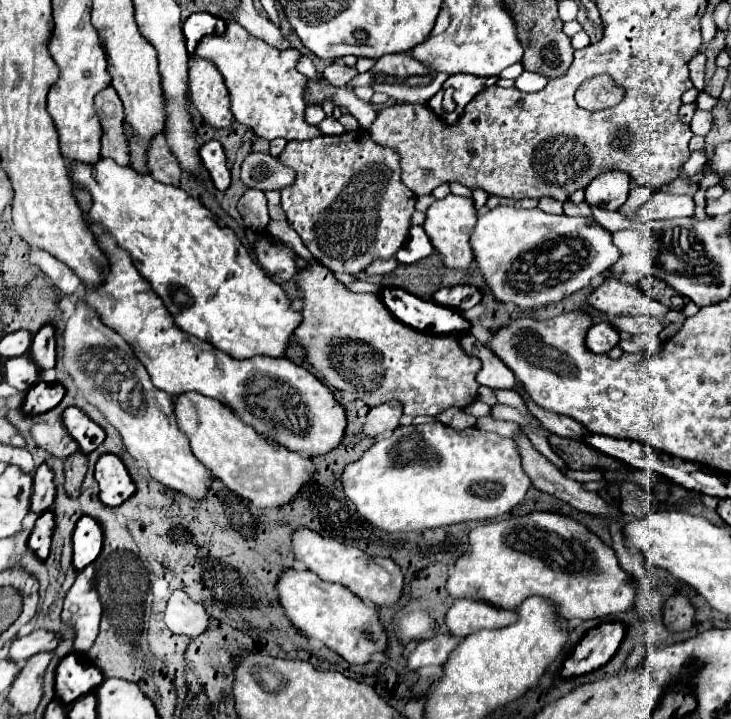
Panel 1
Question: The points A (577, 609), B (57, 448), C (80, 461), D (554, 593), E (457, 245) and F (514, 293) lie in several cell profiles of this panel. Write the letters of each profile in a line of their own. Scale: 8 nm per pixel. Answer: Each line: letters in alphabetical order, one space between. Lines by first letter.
A D
B
C
E
F

